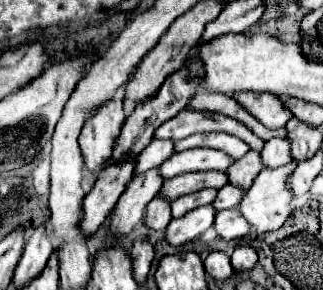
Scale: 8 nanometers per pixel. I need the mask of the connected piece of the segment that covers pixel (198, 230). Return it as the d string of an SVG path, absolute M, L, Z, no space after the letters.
M203 205L203 207L189 211L187 215L179 217L179 219L173 219L167 225L167 241L171 245L181 245L181 243L193 241L195 237L199 237L213 225L215 213L217 211L213 209L213 205Z

